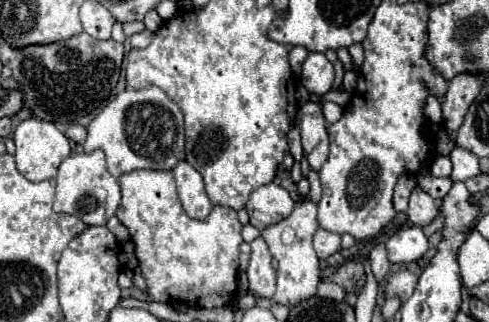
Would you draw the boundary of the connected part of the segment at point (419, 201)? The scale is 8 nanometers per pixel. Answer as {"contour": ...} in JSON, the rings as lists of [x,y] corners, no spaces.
{"contour":[[[415,187],[415,191],[411,193],[411,199],[409,199],[407,215],[409,215],[409,221],[413,225],[425,227],[439,215],[439,207],[435,205],[433,197],[429,197],[425,191]]]}

